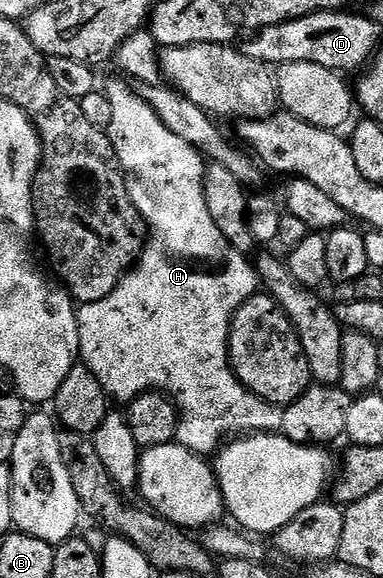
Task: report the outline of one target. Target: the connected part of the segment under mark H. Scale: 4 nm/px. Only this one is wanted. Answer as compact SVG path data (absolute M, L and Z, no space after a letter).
M120 80L109 85L110 91L117 94L109 101L107 132L124 172L131 203L135 203L141 218L149 226L149 236L140 261L126 273L115 291L111 291L107 299L77 309L79 361L88 367L95 379L99 379L99 383L103 383L103 391L114 402L128 403L142 393L164 391L177 406L179 414L176 444L185 445L192 453L213 455L226 439L275 433L283 427L282 410L243 387L229 362L229 332L233 329L234 316L243 303L258 292L259 278L254 262L229 246L207 209L206 158L191 147L191 143L183 143L179 135L167 131L163 119L151 111L141 96L136 92L128 93L130 82Z

